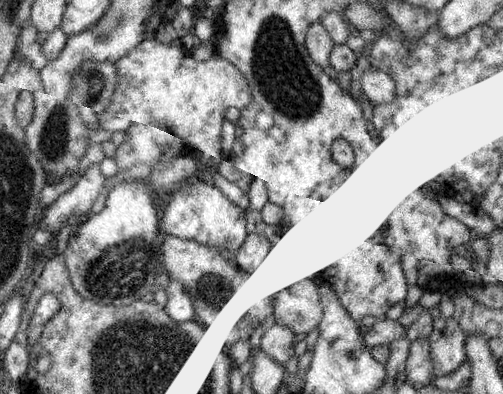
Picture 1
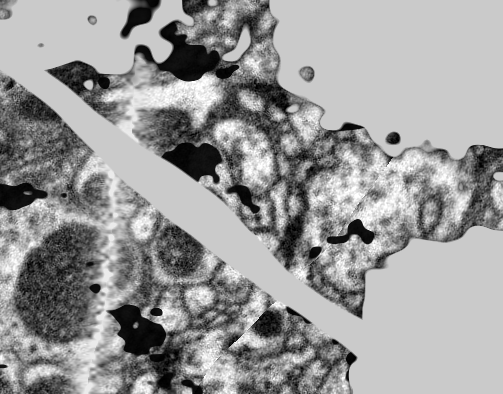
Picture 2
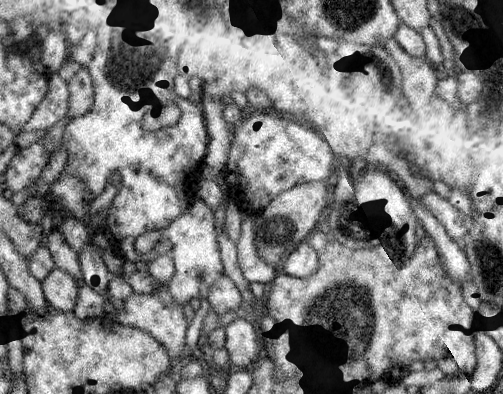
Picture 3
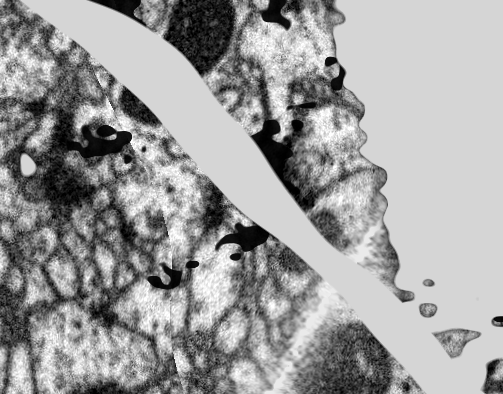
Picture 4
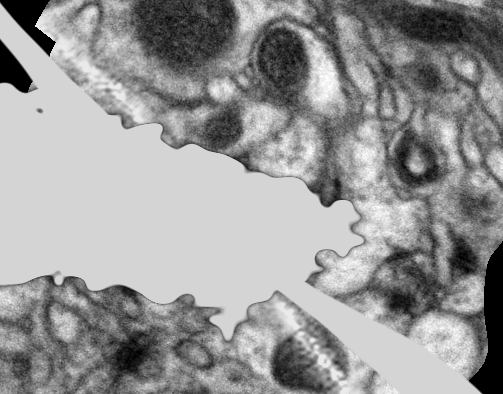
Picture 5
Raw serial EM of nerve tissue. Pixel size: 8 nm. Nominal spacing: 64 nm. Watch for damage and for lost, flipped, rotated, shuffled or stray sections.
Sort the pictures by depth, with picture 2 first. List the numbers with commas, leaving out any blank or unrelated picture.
2, 1, 5, 4, 3

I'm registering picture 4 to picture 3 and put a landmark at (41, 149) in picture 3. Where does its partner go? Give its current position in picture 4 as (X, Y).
(55, 127)

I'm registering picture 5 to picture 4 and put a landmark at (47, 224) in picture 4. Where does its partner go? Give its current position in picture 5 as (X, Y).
(101, 358)

